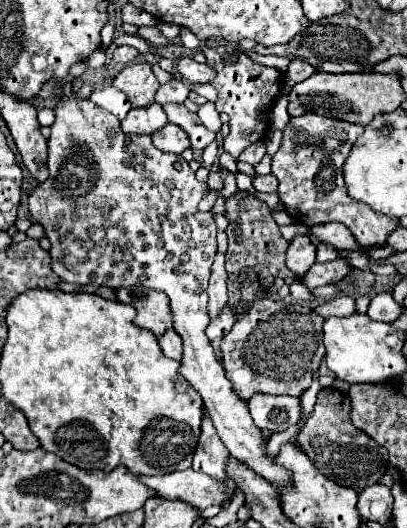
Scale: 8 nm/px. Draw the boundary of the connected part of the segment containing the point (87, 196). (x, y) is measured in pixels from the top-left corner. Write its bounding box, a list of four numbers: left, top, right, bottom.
[29,81,293,487]

